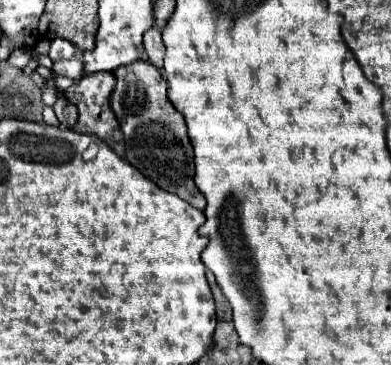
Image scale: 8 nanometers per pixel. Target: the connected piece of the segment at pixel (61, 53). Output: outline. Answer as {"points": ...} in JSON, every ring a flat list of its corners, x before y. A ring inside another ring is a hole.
{"points":[[53,39,51,41,51,49,49,49,49,57,53,61,57,59,71,59,77,55,77,49,73,47,73,43,65,41,65,39]]}

